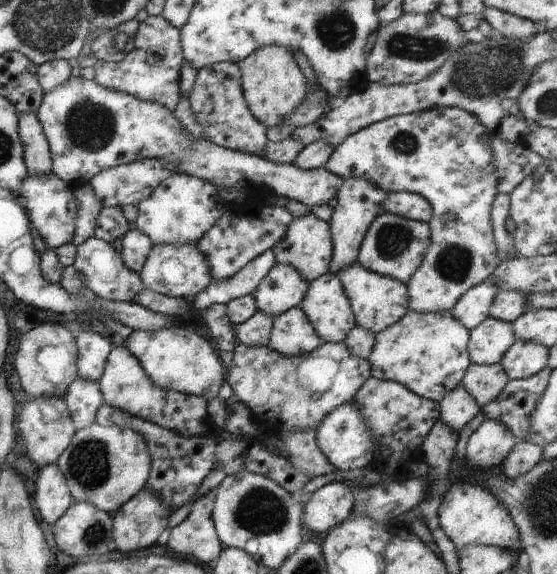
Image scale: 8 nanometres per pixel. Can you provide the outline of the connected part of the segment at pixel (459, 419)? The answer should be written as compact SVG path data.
M458 385L452 389L439 402L439 413L437 420L440 421L448 430L458 433L465 424L468 424L481 408L477 402Z

